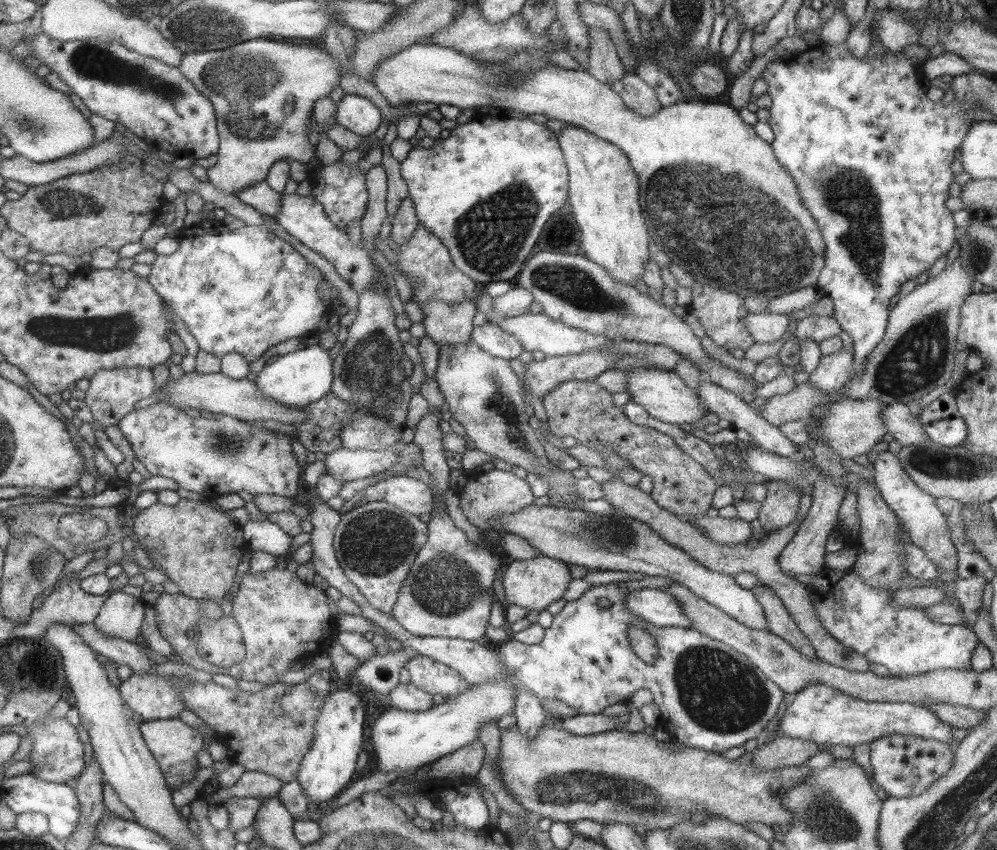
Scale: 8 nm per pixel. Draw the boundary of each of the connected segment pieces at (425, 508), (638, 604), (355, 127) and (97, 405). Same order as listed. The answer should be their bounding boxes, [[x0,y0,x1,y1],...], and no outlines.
[[362,474,432,516],[625,590,691,629],[336,94,382,137],[84,366,156,426]]

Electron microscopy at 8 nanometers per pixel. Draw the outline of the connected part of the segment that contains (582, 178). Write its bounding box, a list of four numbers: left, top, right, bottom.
[556,123,650,286]

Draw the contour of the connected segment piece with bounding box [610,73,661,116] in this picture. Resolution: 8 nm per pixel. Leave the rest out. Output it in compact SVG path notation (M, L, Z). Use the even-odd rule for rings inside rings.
M626 73L621 80L611 82L610 88L621 98L628 110L639 116L651 116L661 110L655 92L636 74Z

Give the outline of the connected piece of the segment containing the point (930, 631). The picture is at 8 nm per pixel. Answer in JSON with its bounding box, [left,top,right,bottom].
[805,566,978,677]

